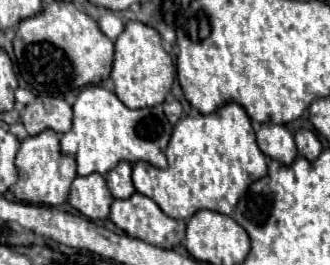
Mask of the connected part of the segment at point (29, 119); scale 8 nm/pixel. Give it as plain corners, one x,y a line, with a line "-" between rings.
37,97
21,113
21,123
29,135
39,135
45,129
53,129
63,135
69,131
73,119
71,105
61,97

